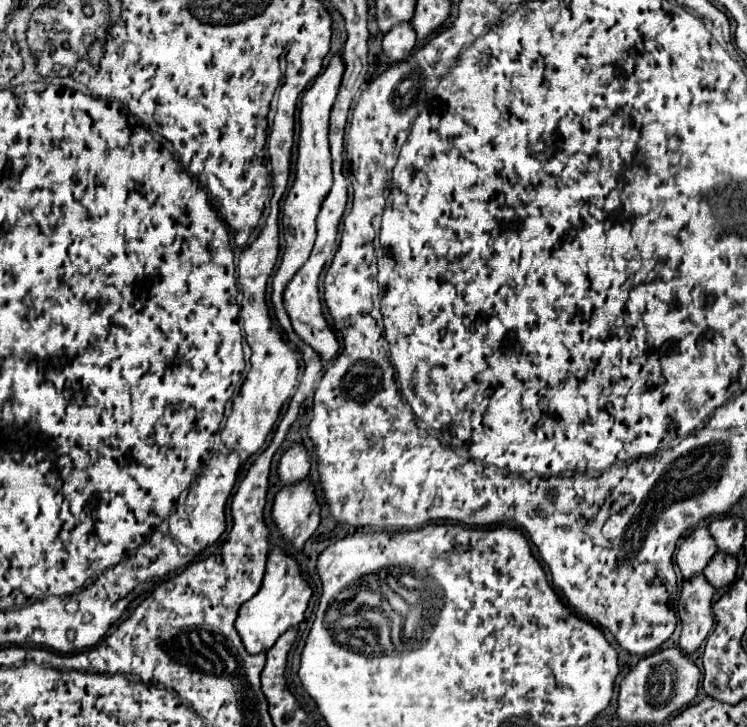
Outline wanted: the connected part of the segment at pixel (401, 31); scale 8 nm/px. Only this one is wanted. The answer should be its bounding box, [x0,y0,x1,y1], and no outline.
[383,22,415,62]

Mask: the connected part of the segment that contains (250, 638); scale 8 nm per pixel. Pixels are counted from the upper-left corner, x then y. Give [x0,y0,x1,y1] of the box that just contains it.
[235,548,311,654]

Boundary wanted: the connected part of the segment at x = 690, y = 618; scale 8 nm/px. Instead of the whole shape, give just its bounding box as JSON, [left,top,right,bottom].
[677,574,713,654]

